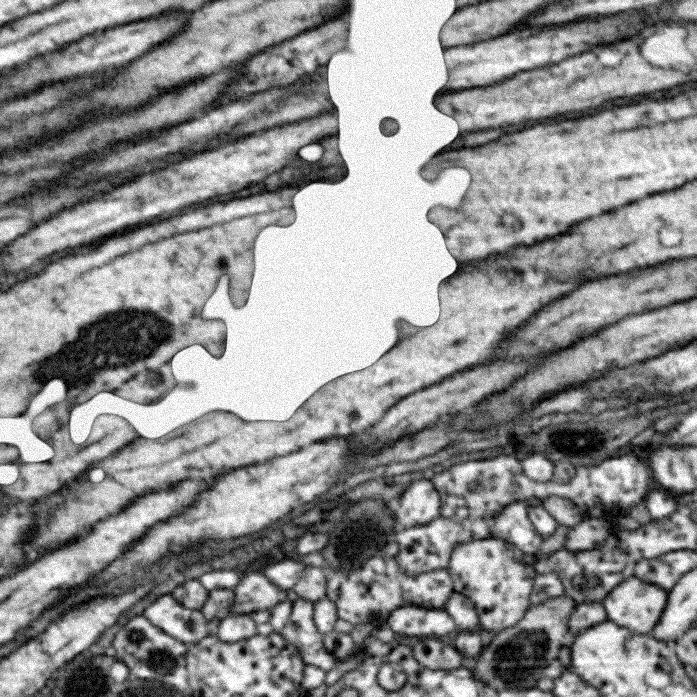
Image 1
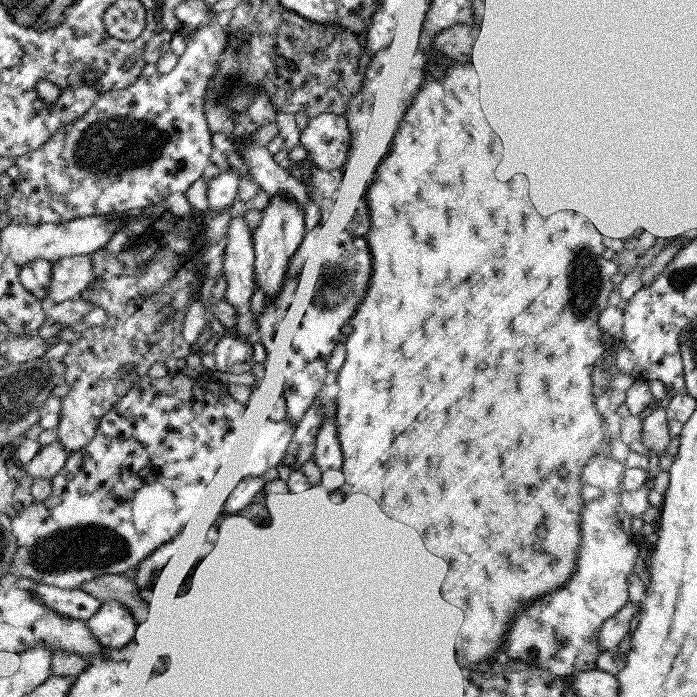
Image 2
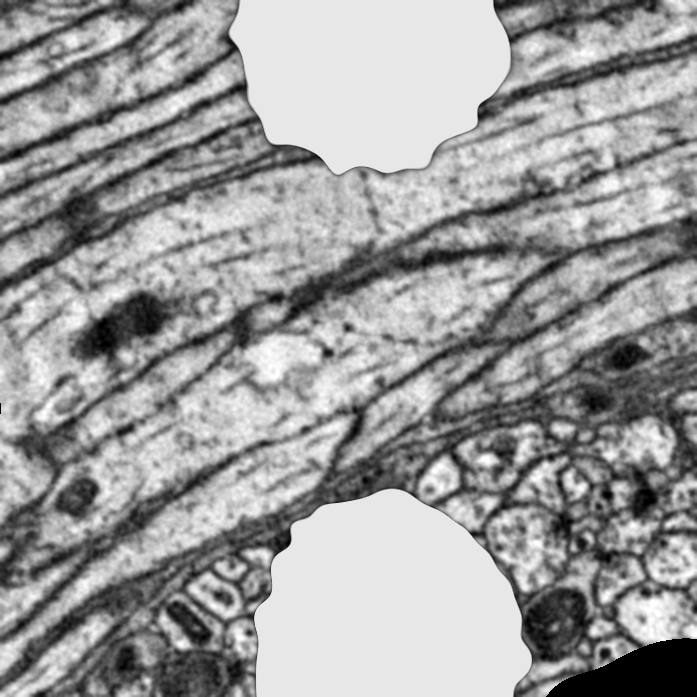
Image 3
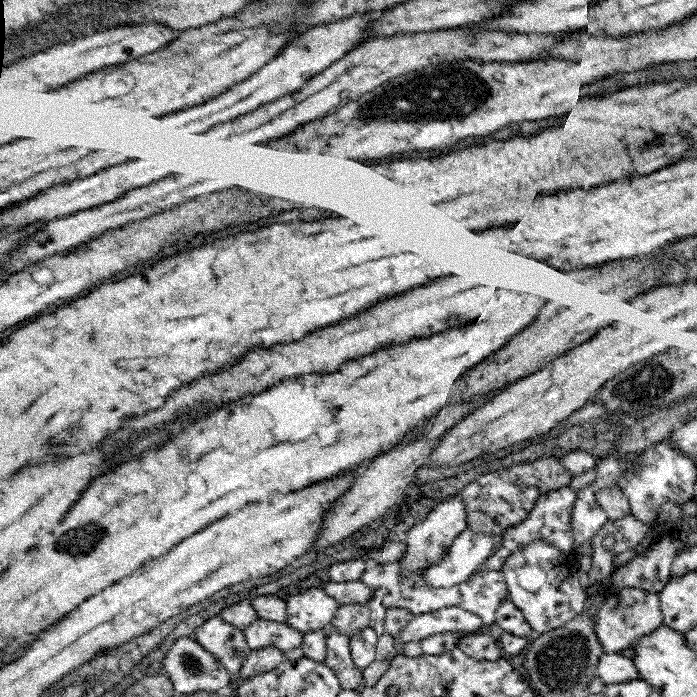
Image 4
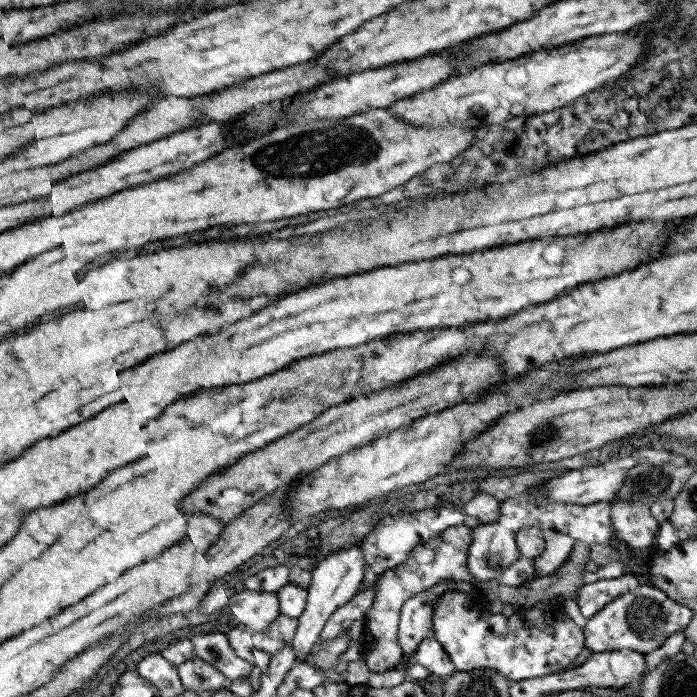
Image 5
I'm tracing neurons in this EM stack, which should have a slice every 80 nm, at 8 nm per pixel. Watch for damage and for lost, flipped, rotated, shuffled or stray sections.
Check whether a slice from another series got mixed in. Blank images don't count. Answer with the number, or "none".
2

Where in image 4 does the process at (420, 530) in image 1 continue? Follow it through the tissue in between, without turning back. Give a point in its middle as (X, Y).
(470, 549)

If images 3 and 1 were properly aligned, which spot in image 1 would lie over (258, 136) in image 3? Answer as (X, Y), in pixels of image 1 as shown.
(241, 164)

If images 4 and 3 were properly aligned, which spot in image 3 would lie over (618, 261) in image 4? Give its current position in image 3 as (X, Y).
(584, 254)

